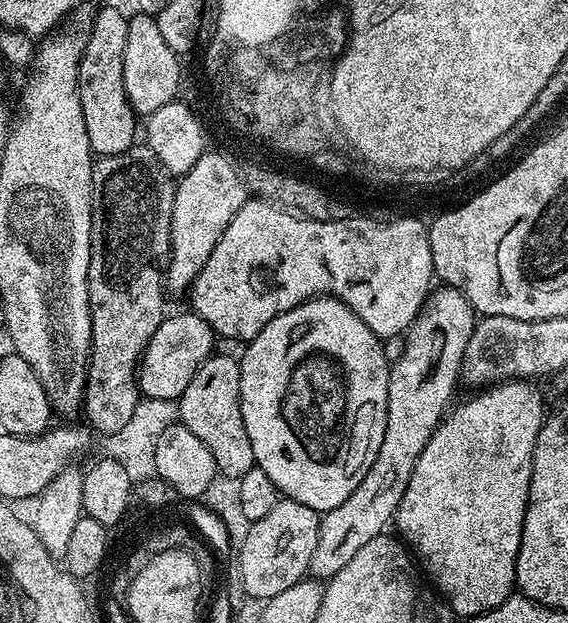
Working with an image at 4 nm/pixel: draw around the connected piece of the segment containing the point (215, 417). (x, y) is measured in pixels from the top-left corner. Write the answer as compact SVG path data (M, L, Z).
M213 353L211 358L207 358L194 372L194 380L186 384L186 392L178 399L178 422L179 425L190 428L202 444L206 444L206 449L210 456L214 456L216 473L221 479L232 478L239 480L250 472L256 465L256 446L250 444L250 436L246 432L246 424L242 420L242 404L240 403L240 364L235 357L231 358L228 354Z

